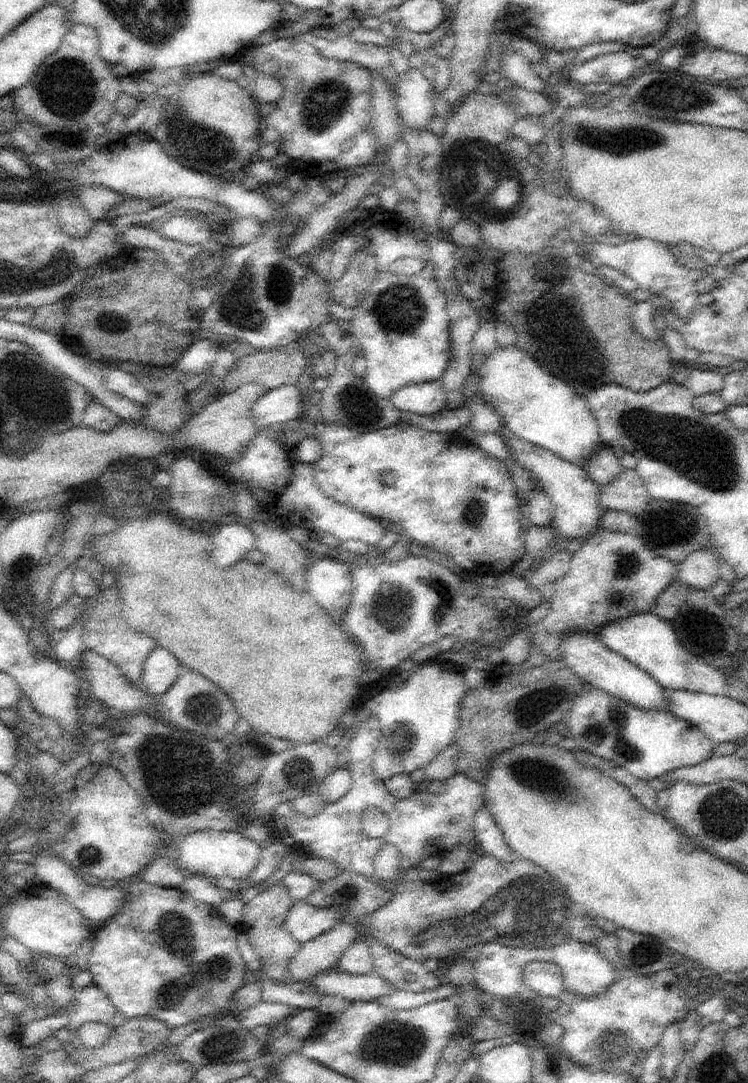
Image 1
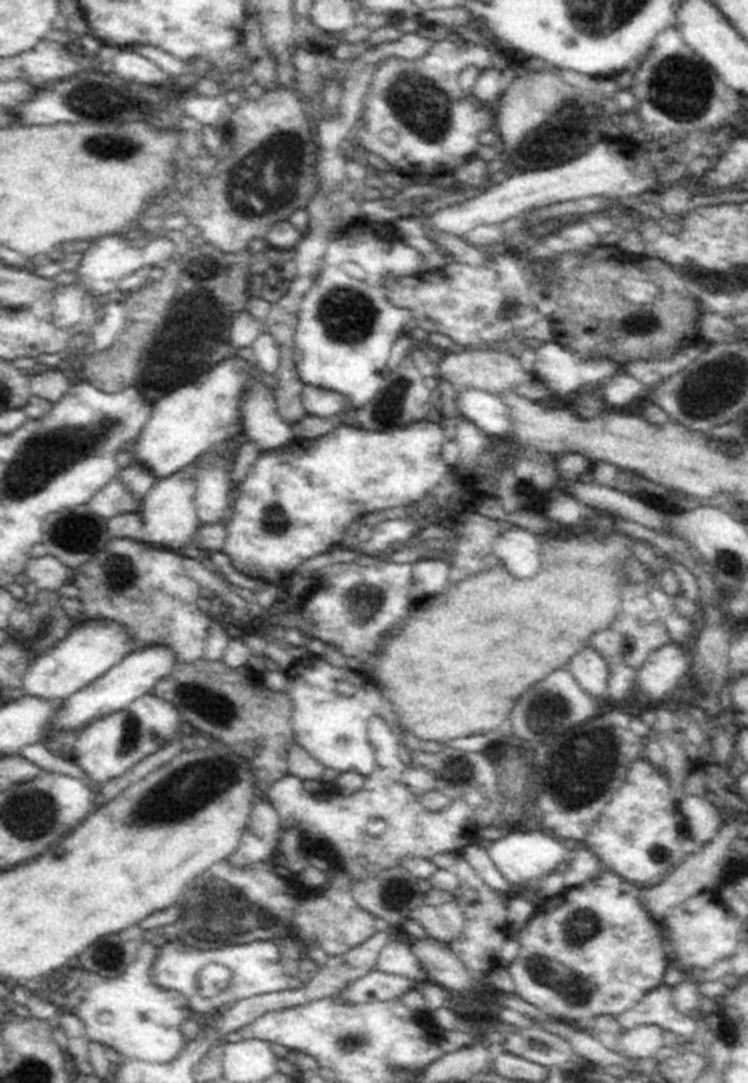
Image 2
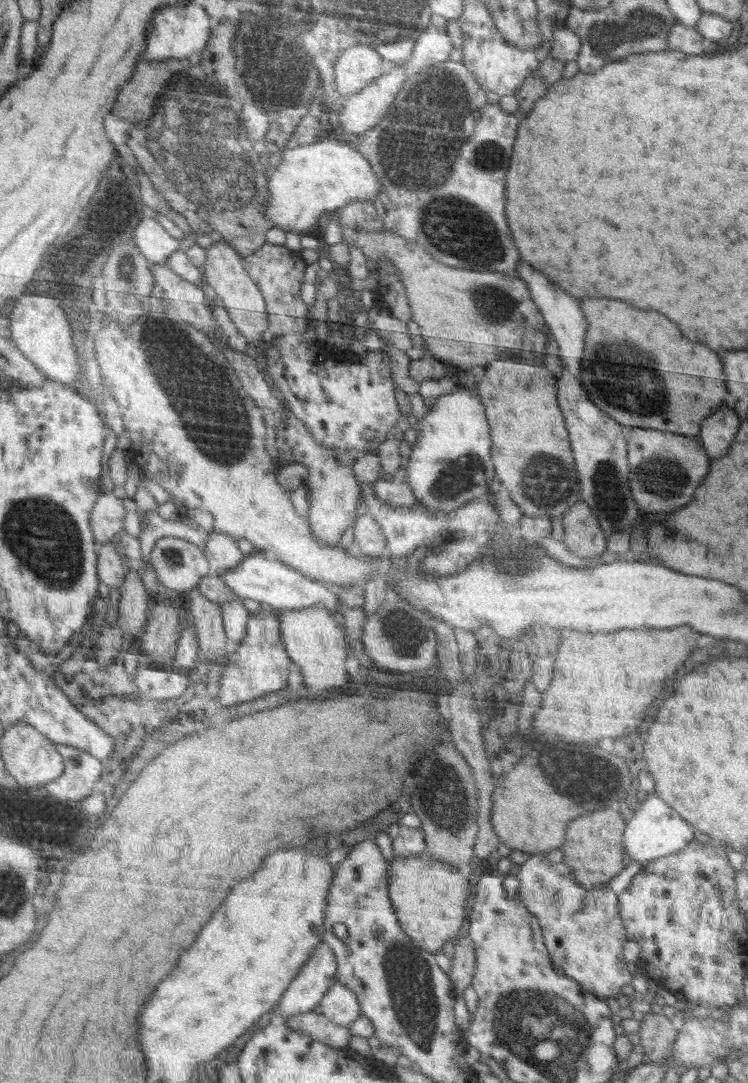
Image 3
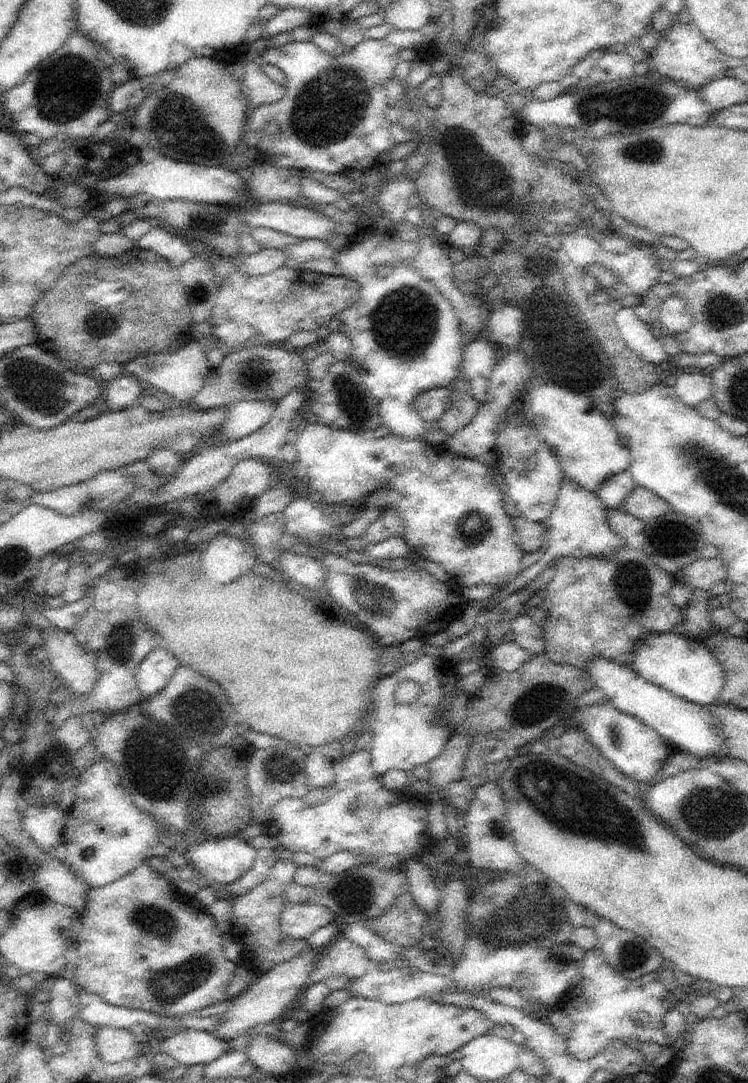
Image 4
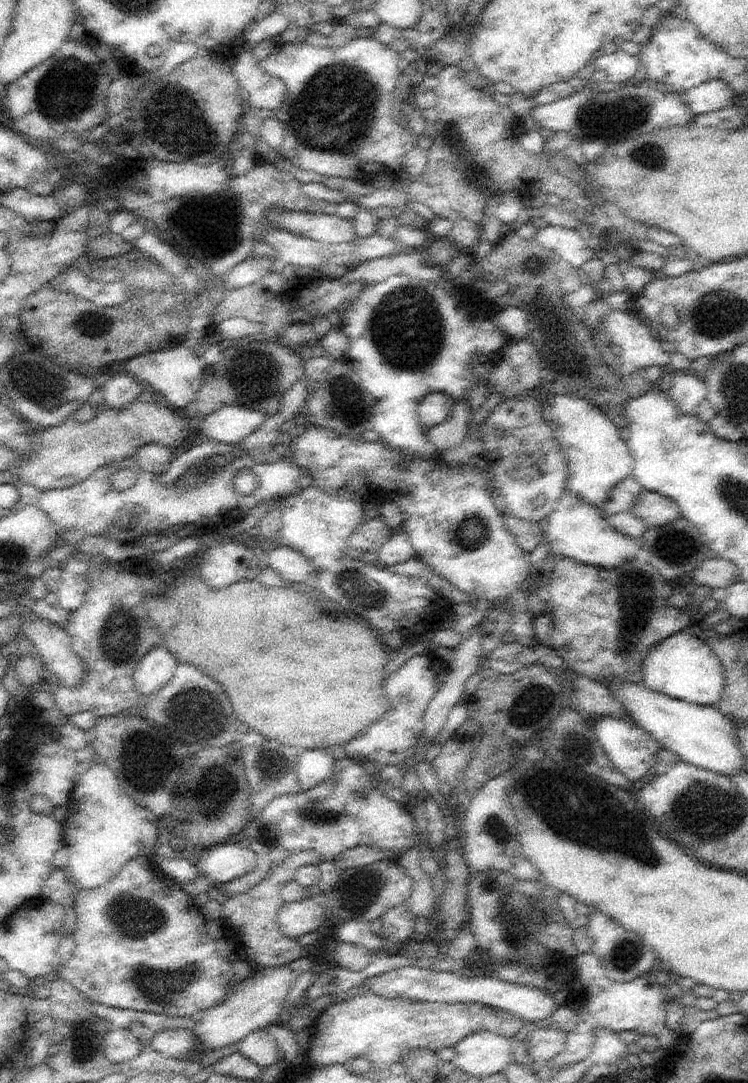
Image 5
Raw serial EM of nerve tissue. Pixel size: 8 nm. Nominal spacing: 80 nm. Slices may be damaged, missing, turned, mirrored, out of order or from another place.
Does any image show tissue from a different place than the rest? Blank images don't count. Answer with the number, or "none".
3

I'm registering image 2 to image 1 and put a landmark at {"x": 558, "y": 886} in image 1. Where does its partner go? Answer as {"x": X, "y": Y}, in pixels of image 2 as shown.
{"x": 189, "y": 886}

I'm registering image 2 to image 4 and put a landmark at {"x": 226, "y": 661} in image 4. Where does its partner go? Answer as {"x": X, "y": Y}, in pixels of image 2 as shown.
{"x": 521, "y": 661}

